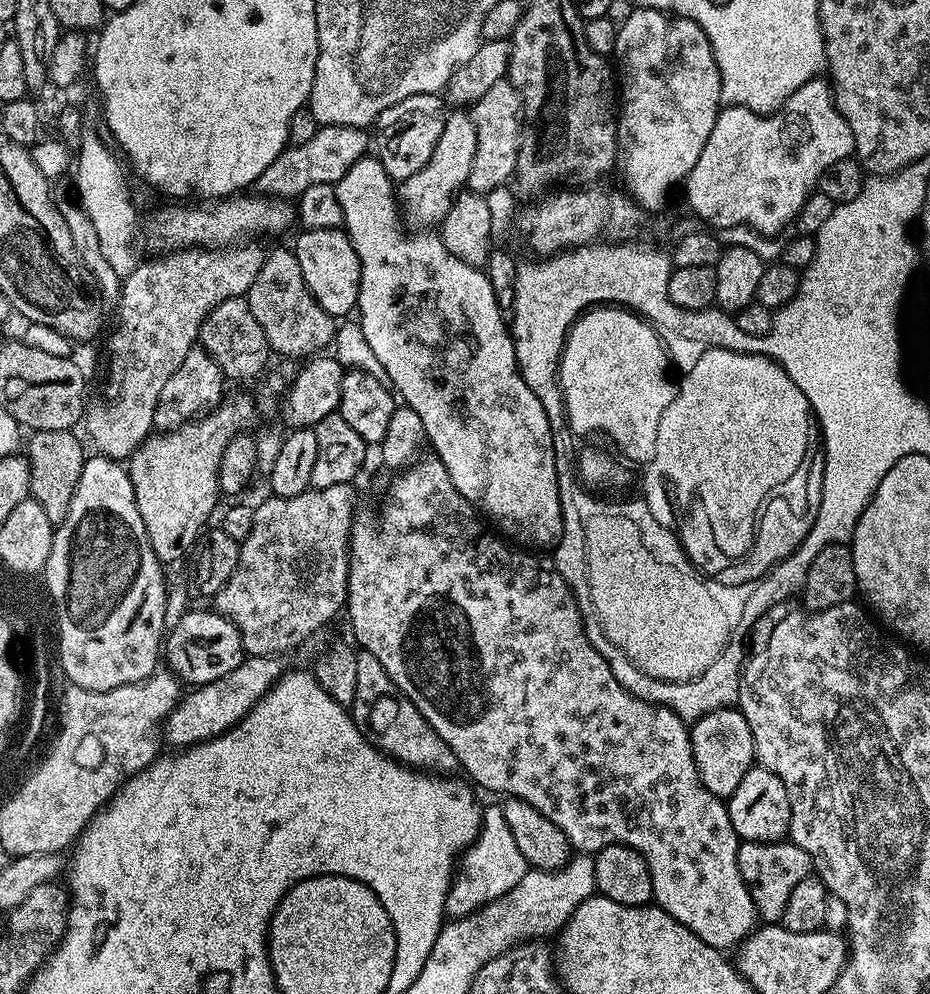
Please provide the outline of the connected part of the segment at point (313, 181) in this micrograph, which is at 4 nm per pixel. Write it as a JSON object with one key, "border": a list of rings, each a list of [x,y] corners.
{"border":[[[329,124],[317,127],[314,138],[285,147],[284,151],[278,154],[278,158],[274,158],[274,162],[270,162],[266,170],[262,170],[254,185],[255,191],[265,196],[299,198],[306,190],[310,190],[310,186],[339,185],[340,179],[344,175],[347,177],[355,169],[369,148],[370,136],[363,128]]]}

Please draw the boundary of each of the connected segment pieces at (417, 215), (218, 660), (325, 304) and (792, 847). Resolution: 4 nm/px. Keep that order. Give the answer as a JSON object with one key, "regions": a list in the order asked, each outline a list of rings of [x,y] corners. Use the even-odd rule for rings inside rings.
{"regions":[[[[452,110],[447,113],[444,117],[444,125],[442,126],[442,138],[438,138],[438,146],[434,146],[434,154],[430,154],[430,162],[426,162],[426,166],[422,166],[422,170],[418,170],[418,174],[410,174],[410,178],[399,181],[398,184],[398,200],[402,205],[402,216],[409,225],[413,224],[413,229],[416,230],[428,230],[428,228],[433,224],[433,226],[439,226],[443,224],[446,214],[450,210],[452,201],[460,195],[462,189],[467,185],[468,179],[470,178],[470,166],[474,166],[474,150],[476,149],[476,135],[474,134],[474,122],[472,121],[471,115],[464,110]]],[[[195,608],[184,612],[182,618],[171,625],[162,645],[162,660],[167,671],[188,686],[209,684],[222,678],[222,674],[230,674],[246,655],[238,626],[234,626],[230,618],[215,610]]],[[[343,227],[326,230],[304,230],[299,233],[294,251],[298,258],[298,267],[302,270],[302,278],[306,278],[306,286],[310,294],[326,310],[326,314],[343,318],[348,311],[353,311],[360,293],[360,259]]],[[[745,840],[741,843],[738,850],[738,870],[742,870],[742,878],[754,898],[757,917],[764,924],[780,924],[782,910],[786,910],[786,902],[789,901],[794,886],[798,886],[798,882],[802,882],[802,878],[813,875],[814,872],[812,860],[806,854],[806,850],[802,850],[798,845],[791,842],[763,844],[757,840]]]]}

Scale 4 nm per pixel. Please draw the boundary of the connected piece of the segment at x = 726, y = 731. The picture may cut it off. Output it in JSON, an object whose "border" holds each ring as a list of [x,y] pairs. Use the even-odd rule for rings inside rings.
{"border":[[[736,706],[706,712],[691,725],[690,735],[694,762],[698,766],[702,786],[706,786],[710,794],[718,797],[732,796],[742,783],[742,778],[746,778],[746,774],[754,767],[756,759],[750,722],[746,722],[744,713]]]}

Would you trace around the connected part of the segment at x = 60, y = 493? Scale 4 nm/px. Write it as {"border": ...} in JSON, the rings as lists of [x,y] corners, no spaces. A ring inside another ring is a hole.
{"border":[[[42,430],[41,432],[32,432],[31,435],[29,435],[29,440],[28,437],[26,440],[26,448],[28,444],[26,455],[28,458],[28,465],[30,466],[30,496],[31,499],[39,502],[39,504],[42,506],[42,510],[46,510],[46,518],[50,518],[50,522],[53,524],[53,526],[59,526],[66,518],[66,514],[70,510],[70,498],[74,498],[74,490],[78,486],[78,478],[82,478],[82,466],[84,465],[86,459],[86,451],[84,452],[85,445],[82,443],[82,440],[82,445],[80,445],[80,440],[75,436],[76,434],[77,433],[72,430]]]}

